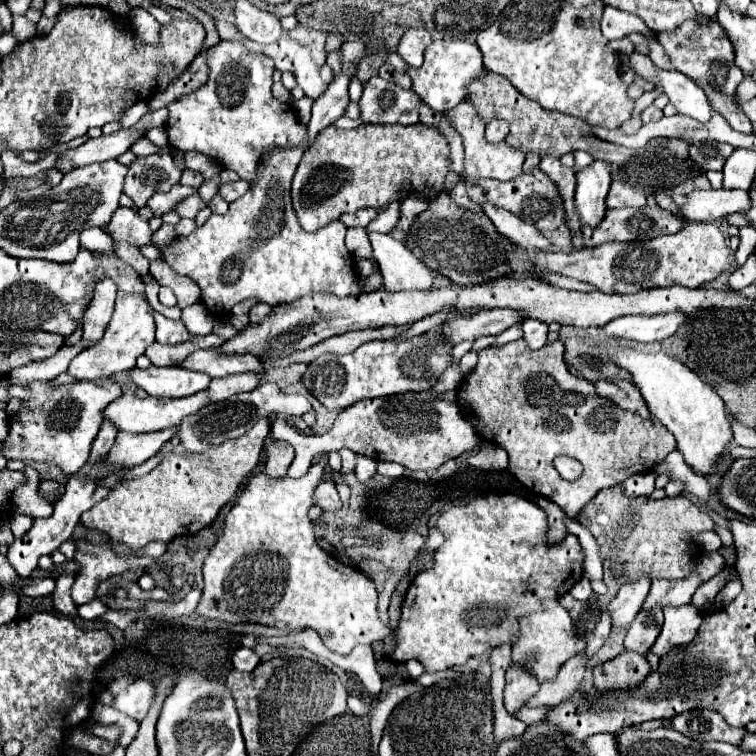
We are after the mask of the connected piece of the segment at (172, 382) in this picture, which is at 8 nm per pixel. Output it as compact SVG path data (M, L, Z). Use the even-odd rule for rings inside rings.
M155 367L149 369L131 369L131 381L145 389L153 397L185 397L193 395L197 391L203 391L209 387L211 377L197 373L197 371L185 371L183 367Z

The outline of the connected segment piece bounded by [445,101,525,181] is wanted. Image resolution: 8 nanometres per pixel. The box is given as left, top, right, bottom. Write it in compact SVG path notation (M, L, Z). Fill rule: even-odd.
M463 101L457 107L445 111L447 121L455 127L455 131L463 137L463 147L465 147L465 177L489 177L489 179L499 179L499 181L509 181L521 175L521 167L525 161L525 153L507 145L505 141L499 143L489 143L485 139L485 121L479 117L477 109Z

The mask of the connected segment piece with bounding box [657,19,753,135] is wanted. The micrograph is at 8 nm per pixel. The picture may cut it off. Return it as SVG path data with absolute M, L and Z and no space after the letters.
M707 19L685 21L681 27L677 27L677 31L657 33L657 41L663 45L665 53L671 57L677 71L691 77L699 87L703 85L705 95L709 97L709 103L729 121L729 125L735 131L741 131L747 135L753 133L751 121L735 103L735 89L741 83L743 73L735 65L733 45L729 45L729 39L727 39L725 31L721 31L719 23L709 23Z

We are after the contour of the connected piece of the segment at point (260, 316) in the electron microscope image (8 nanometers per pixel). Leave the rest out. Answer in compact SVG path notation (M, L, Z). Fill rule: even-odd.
M259 303L259 305L255 305L253 309L251 309L251 313L249 313L249 321L251 321L251 325L259 325L267 315L271 313L271 307L267 305L267 303Z

